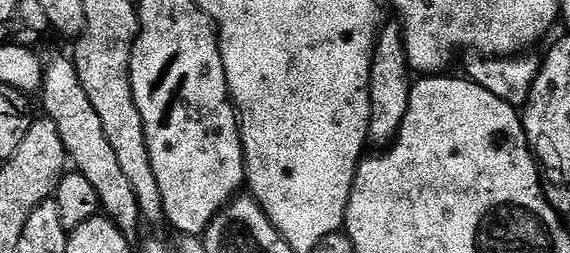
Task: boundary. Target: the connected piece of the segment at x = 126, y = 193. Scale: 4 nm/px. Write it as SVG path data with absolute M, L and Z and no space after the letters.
M69 56L54 57L50 62L45 62L41 97L42 109L46 112L43 114L56 125L56 131L60 131L60 143L64 143L69 164L80 175L84 175L88 183L92 183L101 212L109 217L111 223L122 233L134 235L138 224L143 224L144 221L140 207L136 203L136 191L132 191L132 183L128 183L116 154L108 144L104 127L100 123L100 118L96 116L92 102L88 100L88 94L84 92L80 75Z

